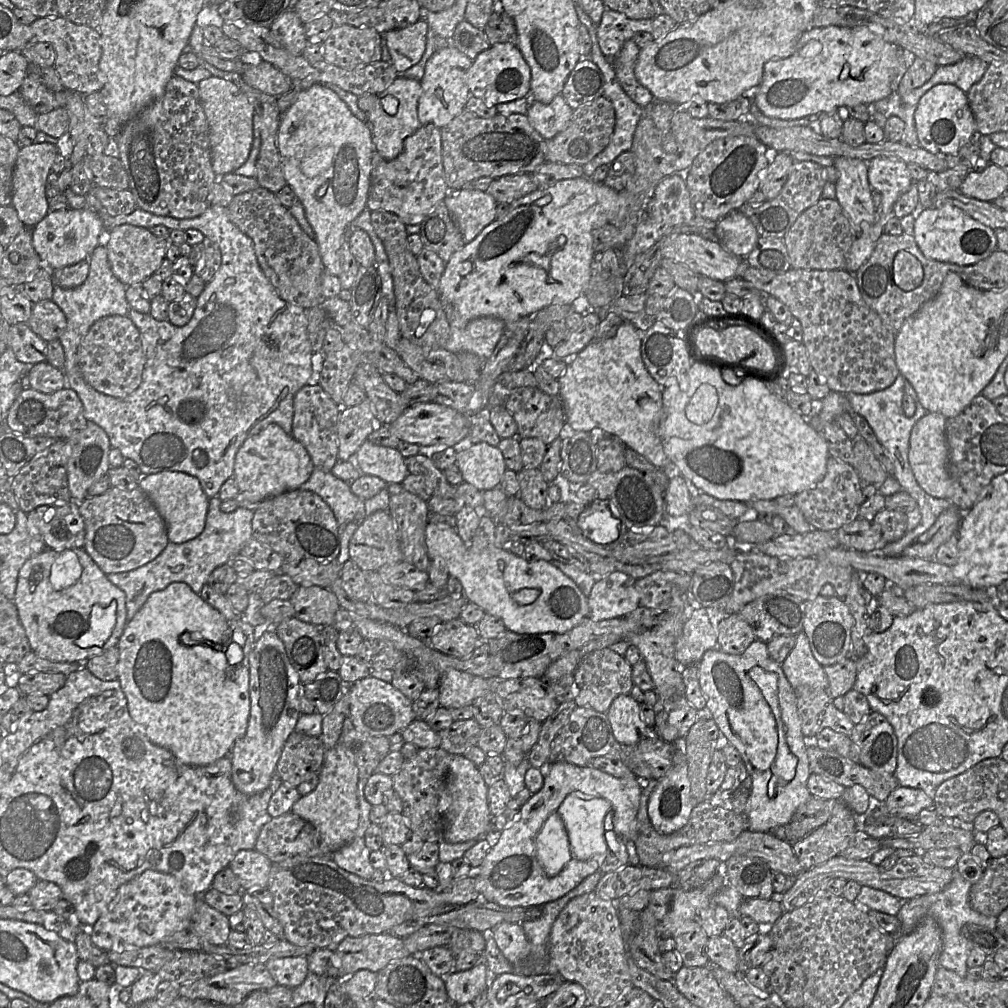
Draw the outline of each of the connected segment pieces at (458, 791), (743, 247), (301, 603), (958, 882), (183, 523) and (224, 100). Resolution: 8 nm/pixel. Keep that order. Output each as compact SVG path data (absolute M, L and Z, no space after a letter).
M452 755L446 785L438 803L438 811L444 820L442 841L455 844L485 839L493 829L493 816L489 811L487 795L488 786L479 768L463 755Z
M741 211L731 212L720 219L714 233L728 251L740 258L747 257L760 238L753 223Z
M298 586L290 602L295 618L317 627L332 625L341 609L330 588L319 586Z
M953 869L953 879L942 891L930 895L914 897L902 903L897 918L901 923L901 931L908 933L926 916L932 916L942 929L943 949L939 958L939 967L954 971L961 977L968 972L967 959L971 951L968 940L962 934L965 925L979 925L988 929L997 929L997 917L983 915L974 910L970 904L969 893L972 883L965 880L962 875Z
M159 472L143 475L138 487L154 504L167 526L168 540L182 544L197 538L204 530L210 499L197 478L182 472Z
M211 76L197 85L209 125L213 171L217 176L233 173L247 161L251 151L254 107L238 85L232 81Z

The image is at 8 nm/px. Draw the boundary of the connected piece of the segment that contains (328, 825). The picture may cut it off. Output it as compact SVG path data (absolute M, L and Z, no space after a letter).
M336 745L326 751L316 788L302 796L291 809L292 813L314 826L321 841L329 847L332 853L350 843L355 836L360 819L358 780L358 768L352 753L343 745Z

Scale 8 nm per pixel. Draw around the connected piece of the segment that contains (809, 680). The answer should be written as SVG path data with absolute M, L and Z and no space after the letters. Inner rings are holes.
M806 634L796 635L796 643L781 663L783 672L794 690L800 686L828 689L824 667L815 659Z

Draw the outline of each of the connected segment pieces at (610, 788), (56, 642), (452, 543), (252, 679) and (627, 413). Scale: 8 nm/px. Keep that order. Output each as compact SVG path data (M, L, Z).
M563 761L551 762L547 765L546 771L543 772L543 787L522 806L517 820L499 832L496 842L480 866L480 874L476 877L476 889L480 893L480 897L501 907L539 909L541 906L561 898L577 887L585 878L599 871L600 863L597 860L580 861L572 857L565 825L557 813L559 806L569 794L579 792L606 799L612 806L613 831L619 835L619 839L624 842L630 840L635 842L638 836L637 814L642 793L640 780L625 780L593 767L580 767Z
M46 548L41 553L28 559L19 571L13 602L17 608L18 619L24 628L32 651L45 659L55 662L85 663L91 657L104 653L106 650L117 646L127 624L125 593L108 580L107 575L101 571L83 548L68 548L64 550Z
M429 522L426 526L425 542L427 547L427 553L431 561L437 562L440 567L442 567L442 569L447 570L450 576L457 578L461 582L464 589L464 597L466 598L466 600L470 603L479 605L486 614L501 618L508 631L515 632L518 634L566 633L578 624L580 624L585 618L589 617L587 597L583 595L579 587L570 577L565 575L560 569L547 561L528 561L523 557L519 557L512 554L504 548L475 548L474 546L465 543L460 538L455 528L432 522Z
M265 632L247 655L249 663L250 715L245 734L231 749L232 781L238 791L254 795L269 787L289 736L301 716L302 686L282 640L275 632Z
M624 322L616 334L608 339L594 340L568 363L564 374L558 378L559 395L566 418L566 424L574 431L602 431L618 437L622 443L644 455L657 468L671 463L666 456L659 435L659 423L663 414L662 387L647 371L641 357L642 332L633 324Z

